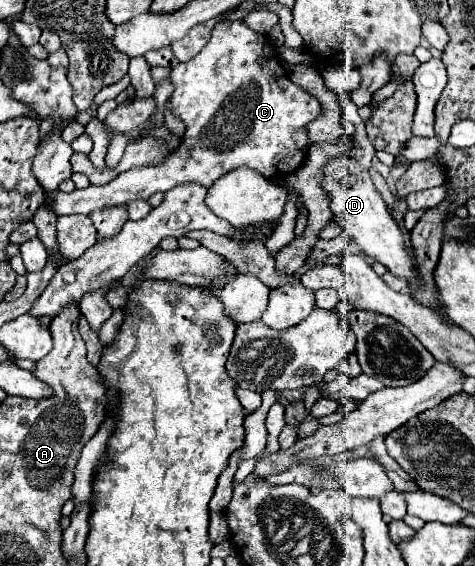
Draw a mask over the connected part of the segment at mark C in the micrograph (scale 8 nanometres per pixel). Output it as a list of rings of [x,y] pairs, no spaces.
[[[230,19],[218,23],[216,29],[212,31],[212,39],[196,57],[192,57],[188,63],[180,63],[178,67],[172,67],[172,83],[176,87],[170,97],[172,111],[176,117],[180,117],[186,123],[186,133],[178,151],[160,165],[132,167],[102,187],[90,185],[86,189],[76,189],[72,193],[54,191],[46,195],[48,209],[52,209],[56,215],[70,215],[70,213],[88,215],[94,209],[120,205],[134,199],[148,199],[156,191],[168,191],[188,181],[196,181],[202,183],[204,187],[210,187],[216,179],[220,179],[220,175],[244,165],[262,173],[268,179],[274,179],[280,177],[280,163],[284,177],[296,171],[306,159],[310,141],[306,137],[304,125],[308,125],[308,121],[320,115],[320,103],[316,97],[312,97],[308,91],[304,91],[302,87],[298,87],[286,77],[286,71],[278,59],[278,51],[270,41],[270,37],[252,31],[246,23],[230,21]]]

